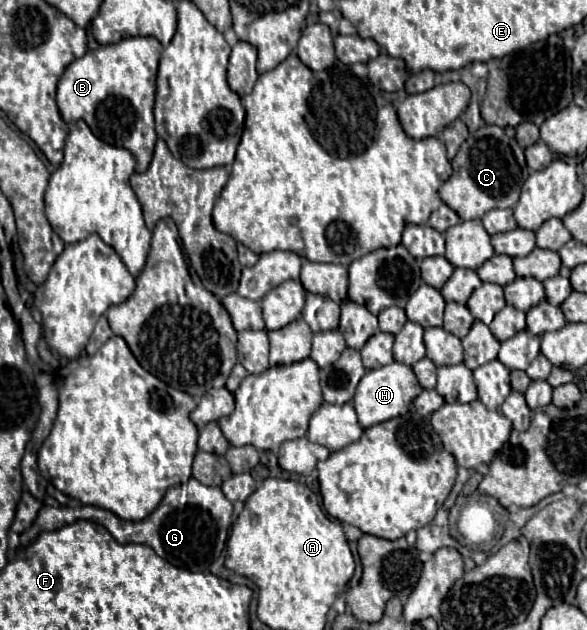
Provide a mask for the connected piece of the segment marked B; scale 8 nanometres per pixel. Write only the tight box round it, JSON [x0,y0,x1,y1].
[56,38,162,172]

